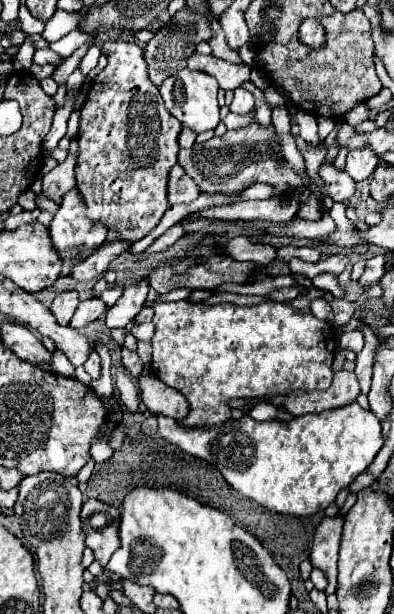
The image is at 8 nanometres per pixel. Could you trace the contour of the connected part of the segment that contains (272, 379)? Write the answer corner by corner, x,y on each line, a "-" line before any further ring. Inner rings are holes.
178,301
156,303
152,309
152,321
156,325
156,333
152,337
152,371
162,383
174,387
188,399
190,413
186,421
180,421
186,427
204,427
228,421
228,399
254,399
268,393
286,393
290,389
328,389
332,383
336,343
326,341
322,323
310,311
303,313
302,310
274,301
262,301
250,307
238,307
232,303
206,307
192,301

